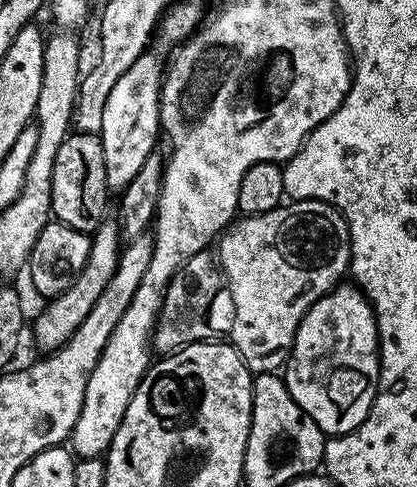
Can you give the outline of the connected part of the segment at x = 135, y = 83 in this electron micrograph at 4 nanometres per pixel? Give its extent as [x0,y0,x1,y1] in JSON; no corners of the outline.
[100,48,164,192]

